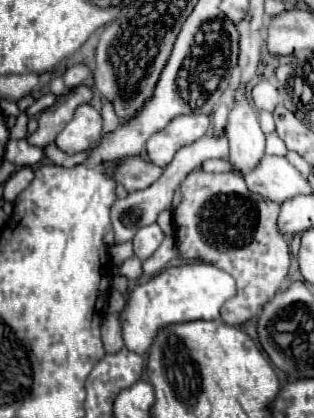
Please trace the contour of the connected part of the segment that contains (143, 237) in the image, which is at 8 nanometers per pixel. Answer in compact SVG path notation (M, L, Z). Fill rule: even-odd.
M157 223L153 225L147 225L147 227L141 227L133 239L133 251L137 253L147 253L145 257L151 257L153 251L161 245L163 241L163 231Z

